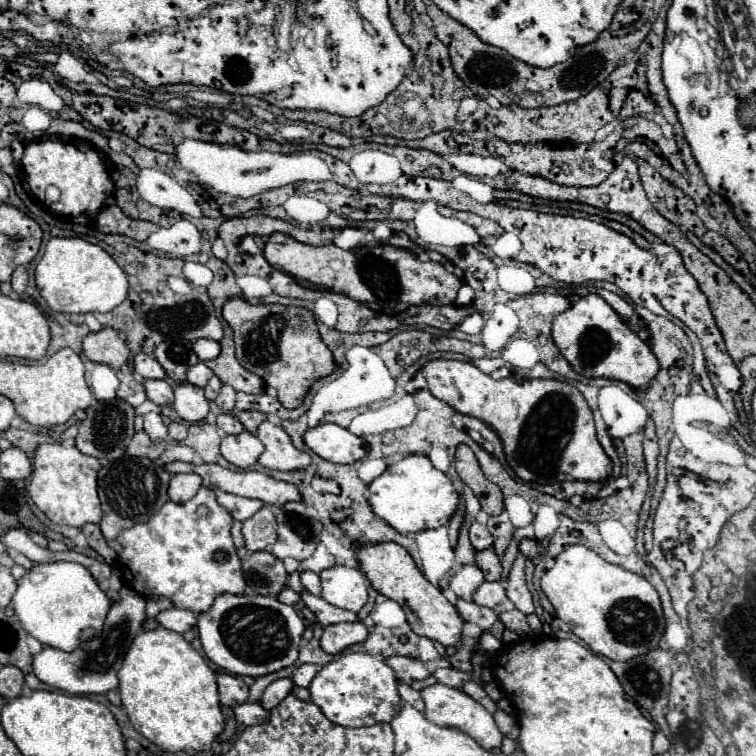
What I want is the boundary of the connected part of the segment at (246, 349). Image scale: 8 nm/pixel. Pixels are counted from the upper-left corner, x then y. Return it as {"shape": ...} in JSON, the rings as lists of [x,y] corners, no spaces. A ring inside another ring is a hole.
{"shape":[[[232,297],[224,303],[222,317],[234,331],[238,363],[258,375],[268,387],[276,389],[278,401],[286,409],[300,407],[310,385],[330,375],[336,367],[330,349],[320,339],[312,311],[304,307],[250,305],[240,297]]]}

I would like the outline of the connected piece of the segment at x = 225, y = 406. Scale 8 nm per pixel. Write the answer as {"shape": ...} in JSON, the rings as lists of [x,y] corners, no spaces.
{"shape":[[[224,385],[222,387],[222,391],[218,393],[218,397],[216,397],[216,405],[222,409],[222,411],[232,411],[234,409],[234,399],[236,399],[236,391],[232,389],[232,387],[228,387],[228,385]]]}

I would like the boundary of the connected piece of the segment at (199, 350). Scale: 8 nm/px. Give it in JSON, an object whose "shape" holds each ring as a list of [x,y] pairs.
{"shape":[[[198,339],[198,341],[194,341],[194,353],[198,355],[200,361],[216,359],[220,353],[220,345],[216,341],[210,341],[210,339]]]}

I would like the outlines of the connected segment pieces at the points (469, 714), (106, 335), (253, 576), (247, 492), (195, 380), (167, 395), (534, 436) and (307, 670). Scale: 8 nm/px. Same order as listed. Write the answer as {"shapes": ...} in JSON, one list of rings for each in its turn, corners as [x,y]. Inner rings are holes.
{"shapes":[[[[432,685],[432,687],[426,687],[420,691],[422,695],[422,701],[426,705],[424,709],[424,715],[426,719],[430,719],[432,723],[438,723],[442,727],[456,727],[460,729],[462,733],[470,735],[472,739],[476,739],[476,743],[484,749],[496,749],[500,747],[502,743],[502,733],[498,731],[492,715],[480,705],[476,703],[472,697],[468,697],[466,693],[462,693],[460,689],[454,689],[454,687],[448,687],[448,685]]],[[[104,327],[102,331],[88,333],[82,339],[82,353],[90,361],[106,363],[112,369],[120,369],[130,357],[130,351],[128,351],[124,339],[120,339],[118,331],[112,327]]],[[[268,551],[252,553],[242,561],[242,571],[246,585],[258,595],[278,595],[286,587],[288,573],[280,559],[276,559]]],[[[166,465],[166,471],[184,471],[190,469],[204,477],[204,485],[210,489],[220,489],[228,493],[236,493],[240,497],[260,499],[266,505],[282,507],[290,501],[302,501],[302,495],[296,485],[286,481],[276,481],[258,471],[228,471],[220,465]]],[[[196,363],[192,367],[188,367],[188,383],[196,385],[196,387],[206,387],[206,383],[210,381],[214,373],[204,365],[204,363]]],[[[144,379],[144,389],[150,401],[156,405],[170,405],[174,401],[172,387],[168,385],[166,379]]],[[[446,359],[428,361],[422,367],[422,375],[428,381],[428,391],[434,397],[450,403],[450,407],[454,407],[462,415],[470,415],[484,421],[488,427],[492,427],[498,433],[504,445],[504,455],[508,459],[508,465],[522,481],[554,485],[560,481],[604,481],[610,477],[612,463],[596,439],[592,411],[584,401],[582,393],[574,385],[568,385],[556,379],[520,379],[518,381],[514,377],[506,377],[506,379],[494,381],[490,379],[490,375],[482,373],[472,363],[446,361]]],[[[300,665],[300,667],[292,673],[292,681],[294,681],[294,685],[298,685],[298,687],[308,687],[314,675],[316,675],[316,667],[314,667],[314,665]]]]}

